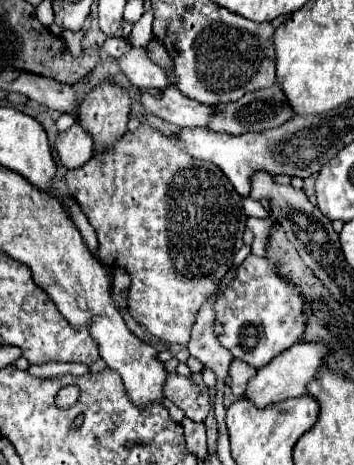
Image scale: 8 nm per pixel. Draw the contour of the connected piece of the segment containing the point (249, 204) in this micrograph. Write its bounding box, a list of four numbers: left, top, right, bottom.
[241,197,269,217]

